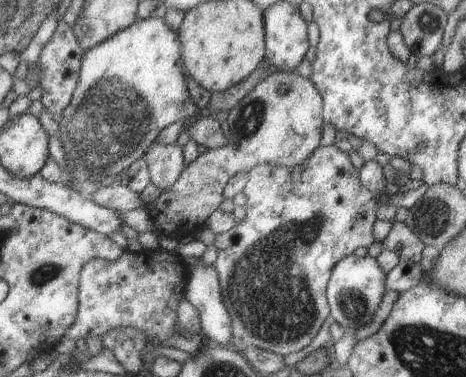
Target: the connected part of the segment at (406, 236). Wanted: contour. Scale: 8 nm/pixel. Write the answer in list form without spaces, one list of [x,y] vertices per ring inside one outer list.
[[[393,222],[387,235],[380,241],[383,250],[397,253],[400,260],[419,263],[424,243],[404,224]]]

